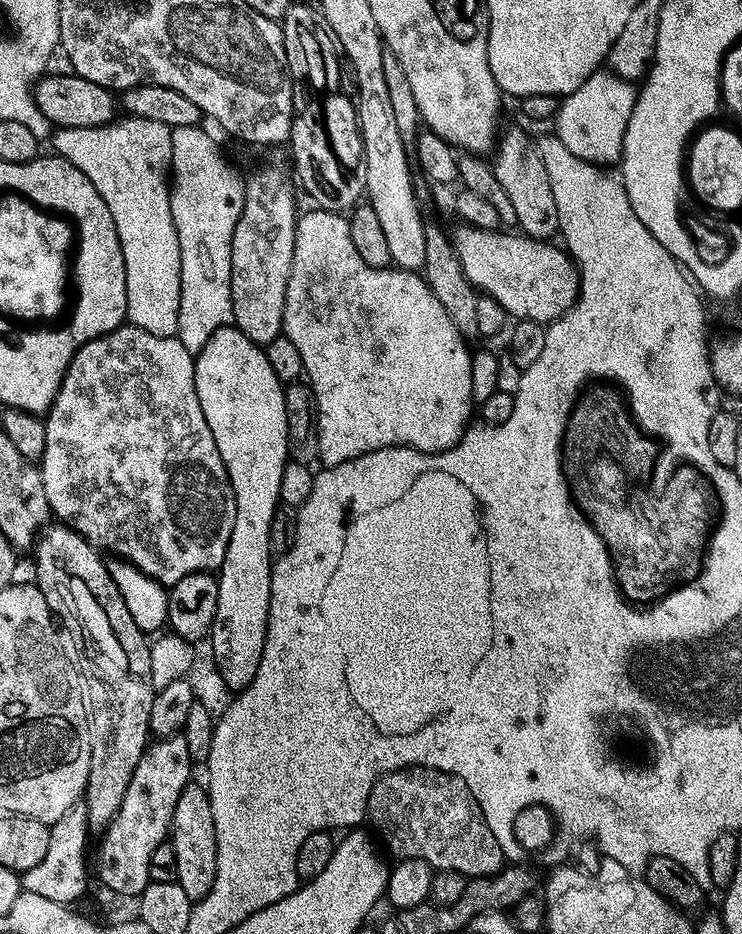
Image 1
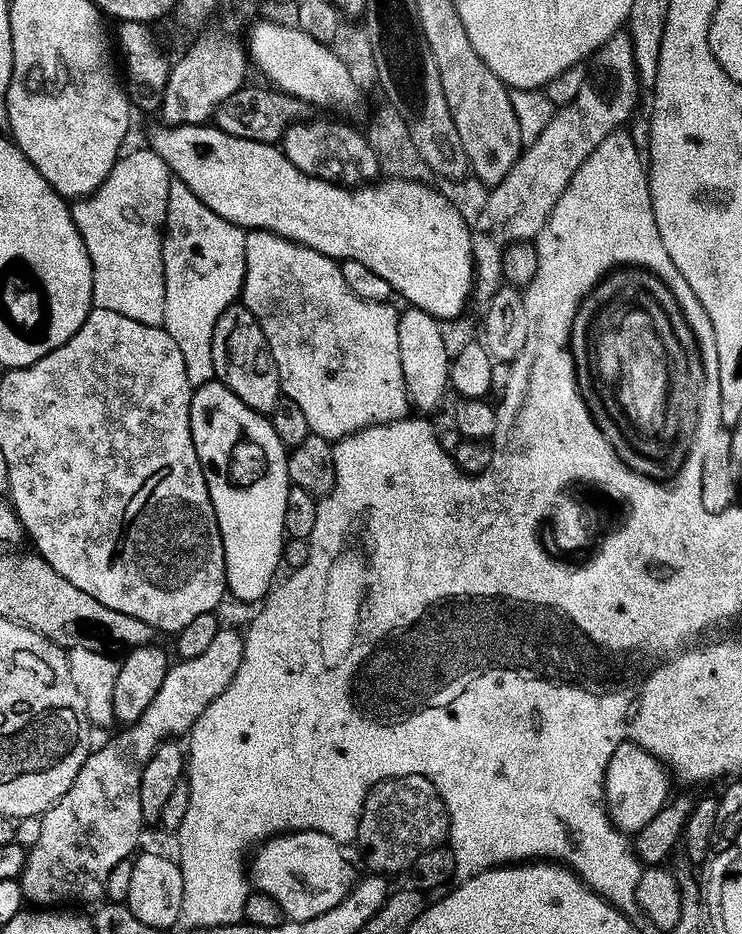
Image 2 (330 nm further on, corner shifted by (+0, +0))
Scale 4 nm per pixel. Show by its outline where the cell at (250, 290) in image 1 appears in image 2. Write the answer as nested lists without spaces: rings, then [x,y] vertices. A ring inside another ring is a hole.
[[[243,302],[231,304],[218,318],[218,326],[214,326],[214,370],[215,379],[234,390],[246,406],[255,412],[270,414],[274,406],[282,398],[278,366],[274,366],[274,358],[270,354],[270,346],[266,342],[266,334],[262,334],[262,326],[250,314]]]

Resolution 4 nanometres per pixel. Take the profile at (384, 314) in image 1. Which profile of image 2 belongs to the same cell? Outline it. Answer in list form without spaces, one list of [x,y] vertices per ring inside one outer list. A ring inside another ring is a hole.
[[[249,231],[246,235],[246,274],[242,289],[242,302],[248,307],[250,314],[254,314],[258,326],[262,326],[262,334],[266,334],[266,342],[270,346],[270,354],[274,358],[274,366],[278,366],[281,393],[287,399],[298,402],[311,435],[321,436],[335,442],[368,427],[369,424],[389,424],[395,420],[403,420],[409,415],[410,401],[402,372],[402,358],[398,356],[398,322],[400,318],[397,309],[392,309],[393,305],[388,302],[379,304],[358,298],[358,294],[354,294],[354,290],[350,290],[350,286],[346,286],[346,278],[342,278],[339,263],[332,257],[313,248],[307,248],[304,244],[295,244],[292,240],[275,236],[273,232]]]

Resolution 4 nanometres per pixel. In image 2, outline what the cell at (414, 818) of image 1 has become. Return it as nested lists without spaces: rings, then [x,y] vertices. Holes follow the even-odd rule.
[[[395,776],[374,785],[364,800],[364,809],[358,822],[355,847],[360,847],[364,860],[376,874],[407,873],[412,863],[426,850],[439,848],[448,838],[448,807],[438,790],[424,776]]]

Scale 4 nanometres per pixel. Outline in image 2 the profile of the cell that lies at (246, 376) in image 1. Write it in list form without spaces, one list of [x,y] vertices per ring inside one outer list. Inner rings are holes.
[[[215,378],[193,391],[190,402],[190,434],[194,438],[194,450],[204,471],[222,534],[227,591],[236,600],[263,601],[277,579],[276,567],[280,564],[280,555],[284,552],[284,540],[286,541],[284,515],[290,487],[289,449],[280,441],[271,419],[265,413],[250,410],[250,406],[246,406],[246,402],[242,402],[242,398],[234,394],[234,390]]]

